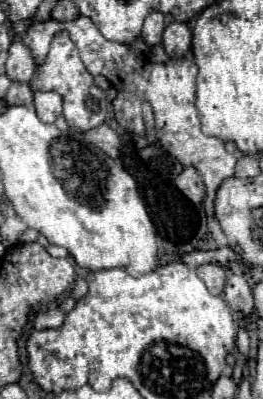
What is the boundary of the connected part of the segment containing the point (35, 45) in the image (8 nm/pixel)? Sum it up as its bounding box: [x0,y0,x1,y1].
[23,17,237,217]

